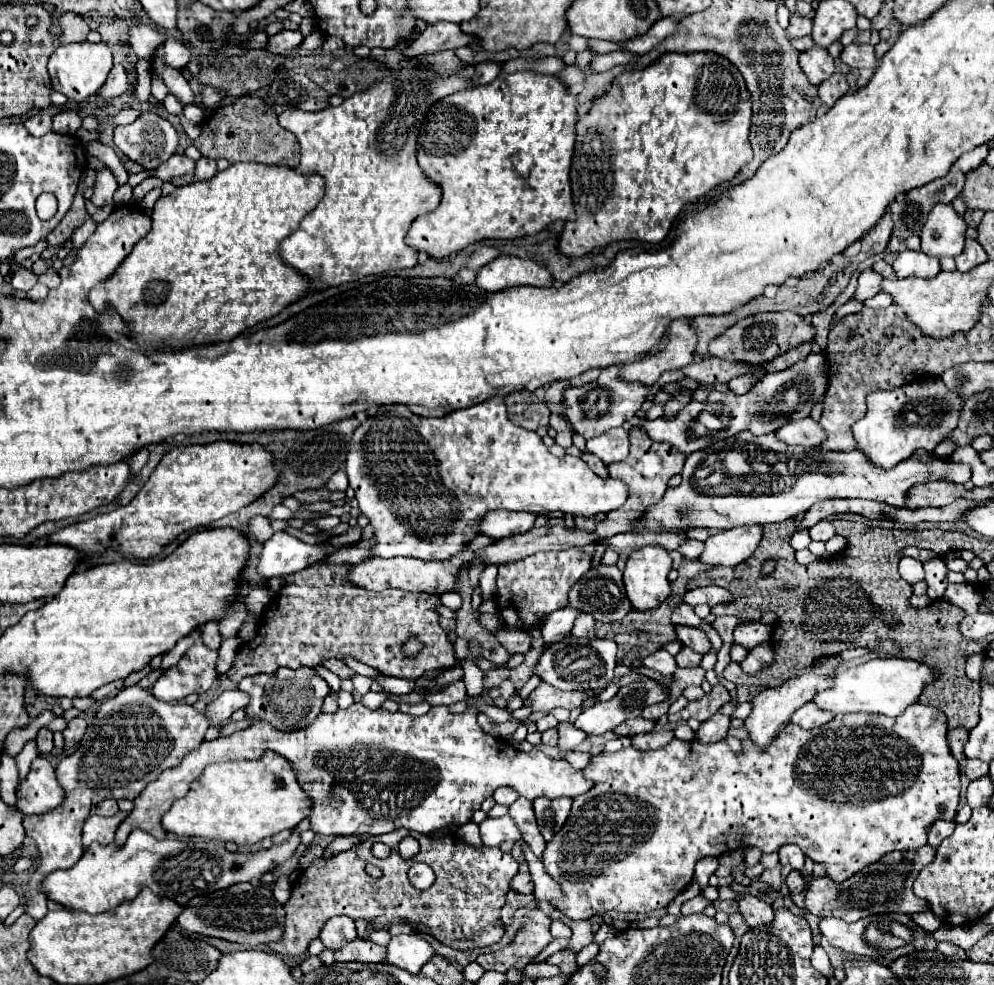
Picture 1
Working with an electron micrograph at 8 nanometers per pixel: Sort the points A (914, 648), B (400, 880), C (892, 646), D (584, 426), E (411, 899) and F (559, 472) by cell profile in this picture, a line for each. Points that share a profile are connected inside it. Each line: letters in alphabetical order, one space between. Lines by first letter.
A C
B E
D
F

